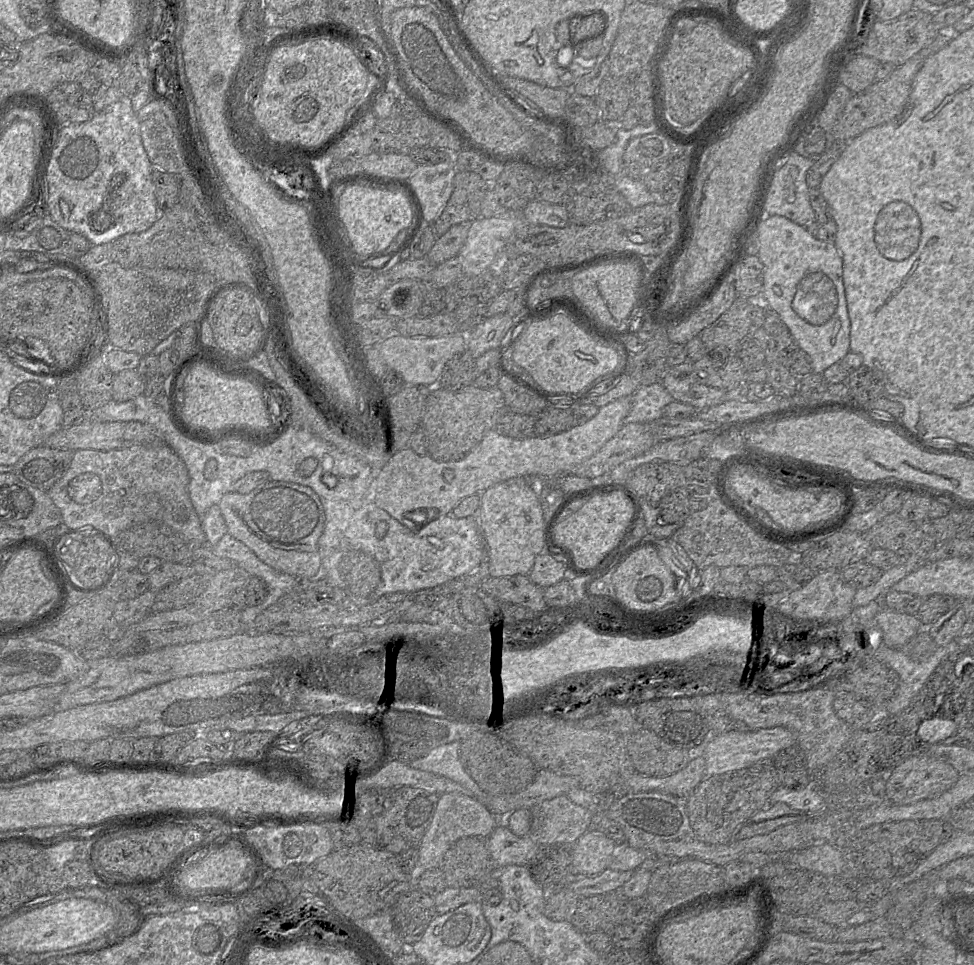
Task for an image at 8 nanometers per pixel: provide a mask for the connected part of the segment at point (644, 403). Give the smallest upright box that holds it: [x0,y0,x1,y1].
[625,382,673,423]

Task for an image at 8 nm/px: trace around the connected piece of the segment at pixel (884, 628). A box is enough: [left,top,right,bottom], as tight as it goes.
[876,608,924,650]

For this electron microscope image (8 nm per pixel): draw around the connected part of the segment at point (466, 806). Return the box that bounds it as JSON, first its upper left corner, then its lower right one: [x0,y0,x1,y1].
[411,793,498,882]

